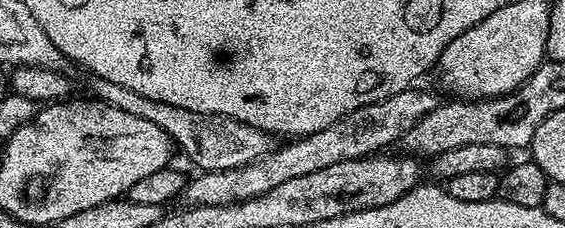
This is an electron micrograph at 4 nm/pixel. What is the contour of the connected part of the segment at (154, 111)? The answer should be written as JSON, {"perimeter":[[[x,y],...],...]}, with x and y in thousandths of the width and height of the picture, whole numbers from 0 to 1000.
{"perimeter":[[[158,325],[154,351],[158,395],[165,408],[159,417],[170,443],[196,456],[218,491],[232,491],[232,509],[246,509],[251,526],[267,526],[267,544],[281,544],[281,561],[288,561],[288,579],[296,579],[306,610],[312,654],[319,671],[322,658],[350,728],[350,750],[423,737],[478,675],[494,640],[492,592],[474,588],[471,570],[460,570],[444,544],[430,544],[409,509],[354,500],[306,456],[288,456],[285,439],[246,421],[239,386],[218,386],[218,368],[204,368],[204,351],[182,351],[166,325]]]}

